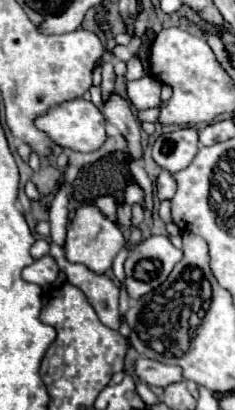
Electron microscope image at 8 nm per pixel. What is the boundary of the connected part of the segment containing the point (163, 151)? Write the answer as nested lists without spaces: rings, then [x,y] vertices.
[[[179,128],[167,134],[161,134],[153,144],[153,160],[169,170],[179,172],[187,168],[197,154],[199,134],[195,128]]]

